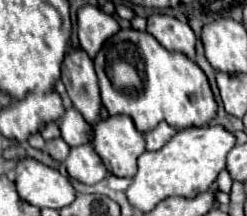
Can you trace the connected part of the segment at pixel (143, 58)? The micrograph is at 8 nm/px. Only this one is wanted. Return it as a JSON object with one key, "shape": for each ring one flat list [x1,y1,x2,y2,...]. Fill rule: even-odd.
{"shape":[[122,29,118,31,114,37,110,37,106,41,106,45,102,47,102,51,96,55,94,59,94,67,96,67,96,75,98,75,98,81,100,81,100,95,102,95,102,103,108,111,108,115,128,115,132,117,134,125,138,131,146,133,150,129,154,129,160,121,166,121,170,127,176,127,176,129,184,129,184,127,202,127,202,125,208,125,214,115,216,115,216,101,214,101,214,95,210,91,210,83,204,75,204,71,194,63,190,61,184,53,176,53,176,51,168,51,164,49,150,33,142,33,142,31,136,31,136,29],[126,47,136,47,134,53,136,57,132,59,126,59],[114,59,124,59,128,61,136,73,138,73,138,79,134,83,116,83,108,77,106,73,106,67,110,61]]}

